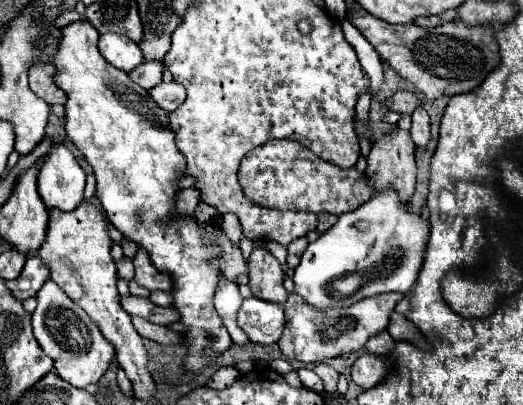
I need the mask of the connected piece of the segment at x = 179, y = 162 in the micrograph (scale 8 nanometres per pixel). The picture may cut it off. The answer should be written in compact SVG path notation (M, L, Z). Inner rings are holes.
M76 21L64 27L64 41L60 41L60 51L54 57L58 69L56 85L66 91L66 133L70 141L84 153L96 175L96 197L100 199L110 223L140 249L150 255L152 265L172 277L172 307L180 313L180 323L186 327L182 333L182 343L186 347L184 369L192 375L208 367L212 357L228 351L232 339L214 309L214 295L220 279L238 283L240 275L248 273L248 263L242 249L234 245L220 227L206 231L194 215L176 213L176 195L180 193L180 179L186 171L186 157L178 151L174 141L174 131L168 129L168 113L150 99L148 91L132 83L128 73L112 67L98 51L98 31L88 21Z

